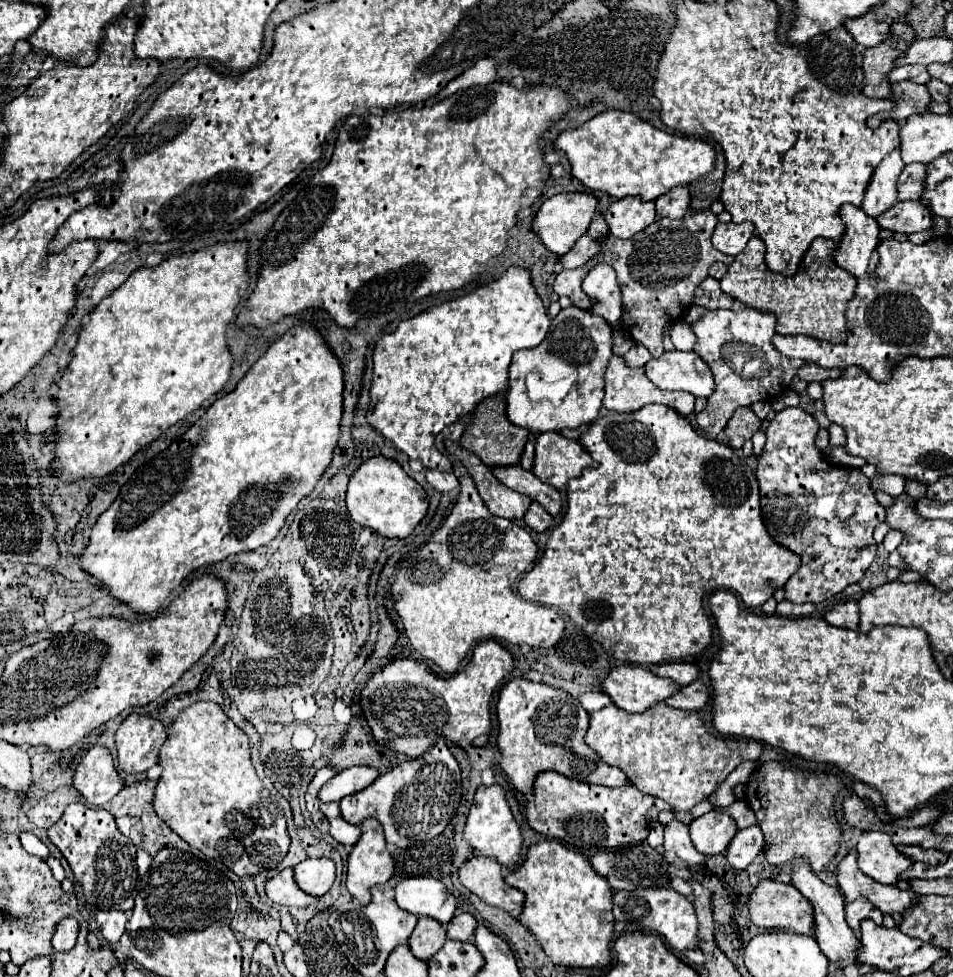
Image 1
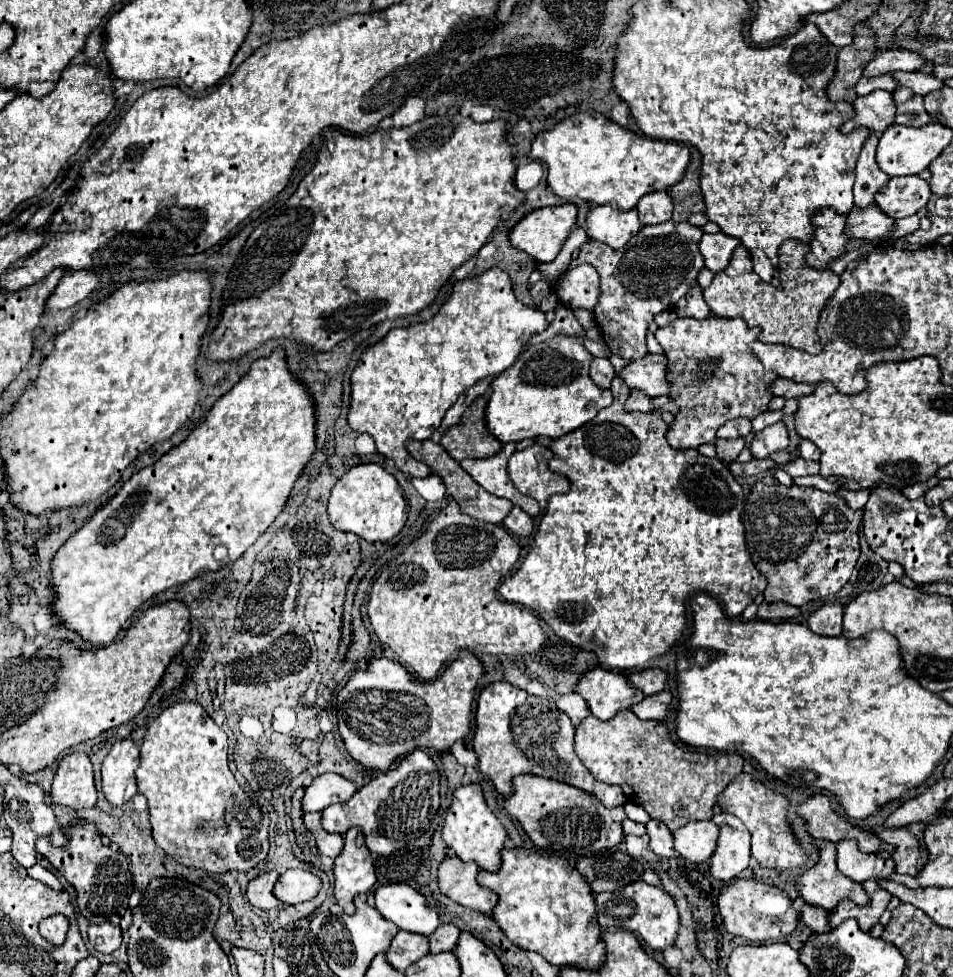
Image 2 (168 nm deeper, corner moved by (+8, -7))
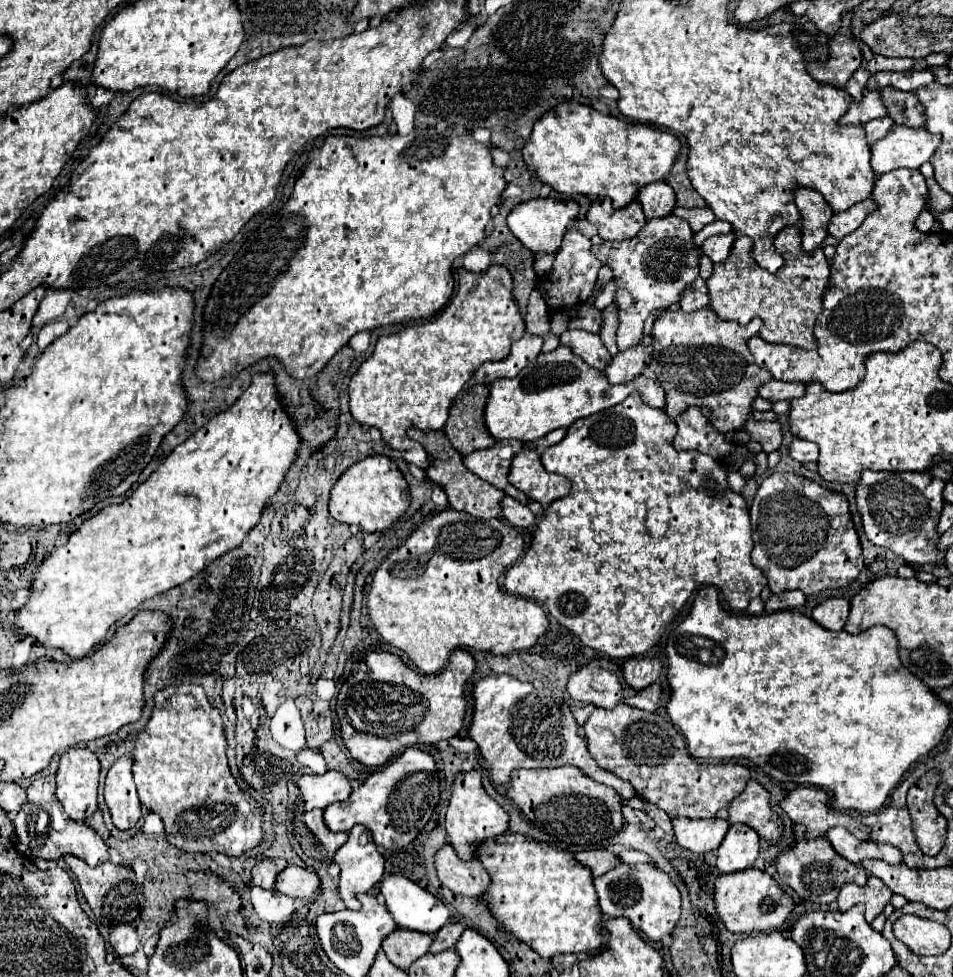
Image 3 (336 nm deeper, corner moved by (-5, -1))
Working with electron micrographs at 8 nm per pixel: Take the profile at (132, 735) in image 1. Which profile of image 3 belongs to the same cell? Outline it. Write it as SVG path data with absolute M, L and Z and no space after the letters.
M121 756L109 770L105 780L105 802L111 810L113 824L119 830L131 830L143 816L143 806L133 782L133 756Z

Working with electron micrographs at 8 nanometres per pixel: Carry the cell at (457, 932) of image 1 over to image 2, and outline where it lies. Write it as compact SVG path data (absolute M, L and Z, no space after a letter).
M442 924L432 936L430 936L430 954L454 950L458 942L460 930L454 924Z

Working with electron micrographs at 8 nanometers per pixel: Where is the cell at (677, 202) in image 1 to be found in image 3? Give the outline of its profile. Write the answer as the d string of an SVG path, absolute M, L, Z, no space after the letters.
M655 182L651 186L645 186L645 190L639 192L639 202L643 204L643 212L649 220L669 216L677 206L675 192L671 190L671 186L667 186L667 182Z

